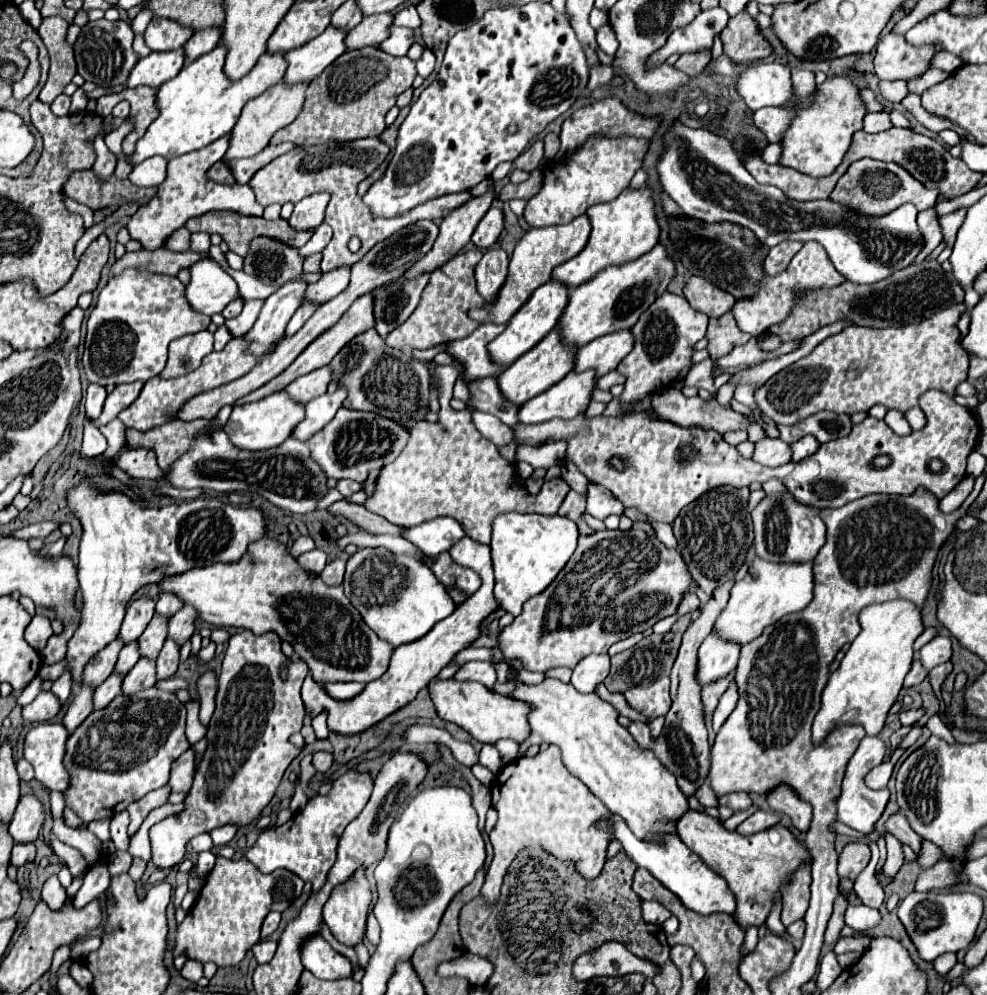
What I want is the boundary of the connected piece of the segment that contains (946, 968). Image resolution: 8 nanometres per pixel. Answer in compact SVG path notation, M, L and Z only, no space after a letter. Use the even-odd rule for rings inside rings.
M944 953L934 960L934 968L938 974L947 974L957 963L956 953Z

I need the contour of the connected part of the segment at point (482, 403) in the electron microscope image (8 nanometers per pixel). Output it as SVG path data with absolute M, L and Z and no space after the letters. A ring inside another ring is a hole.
M481 377L467 383L469 395L471 395L471 407L497 415L505 425L513 427L517 423L517 407L507 405L505 399L501 399L497 381L493 377Z

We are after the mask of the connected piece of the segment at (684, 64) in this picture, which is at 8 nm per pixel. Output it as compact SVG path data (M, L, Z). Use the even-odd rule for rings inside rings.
M687 53L687 55L681 55L679 59L677 59L677 63L675 63L675 67L679 69L679 71L683 71L683 73L687 73L689 77L697 77L705 67L707 67L707 63L711 61L711 53L701 53L701 55L697 55L697 53Z

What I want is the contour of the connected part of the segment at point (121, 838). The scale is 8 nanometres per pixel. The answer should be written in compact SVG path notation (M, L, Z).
M119 811L119 813L111 819L111 841L115 843L115 847L117 847L119 851L127 851L127 847L129 847L127 825L129 825L129 815L127 815L127 811Z

